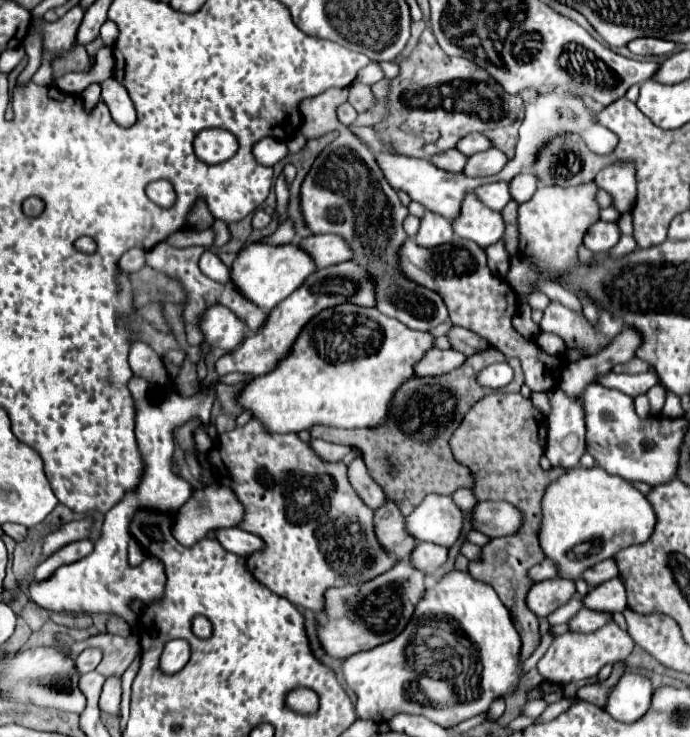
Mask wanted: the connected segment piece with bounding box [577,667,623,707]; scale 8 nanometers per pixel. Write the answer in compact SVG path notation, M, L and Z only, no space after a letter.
M615 667L613 673L609 675L609 679L605 679L603 683L595 683L595 685L585 685L585 687L581 687L579 693L577 693L577 697L583 699L583 701L593 703L593 705L597 705L597 707L605 707L605 705L607 705L607 697L609 697L609 693L613 691L613 687L619 683L621 675L623 675L623 669L621 669L621 667Z

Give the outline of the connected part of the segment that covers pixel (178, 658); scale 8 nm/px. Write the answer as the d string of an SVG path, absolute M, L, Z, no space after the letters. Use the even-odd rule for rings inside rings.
M175 639L165 644L161 655L163 673L177 673L189 661L189 643L185 639Z

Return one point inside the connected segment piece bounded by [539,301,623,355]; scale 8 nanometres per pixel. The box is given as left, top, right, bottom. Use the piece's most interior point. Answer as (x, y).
(575, 329)

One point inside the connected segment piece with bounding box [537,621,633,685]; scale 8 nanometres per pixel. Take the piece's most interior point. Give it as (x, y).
(572, 656)

